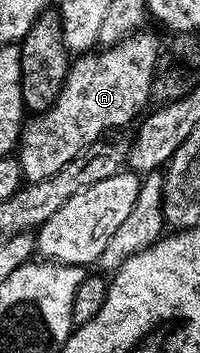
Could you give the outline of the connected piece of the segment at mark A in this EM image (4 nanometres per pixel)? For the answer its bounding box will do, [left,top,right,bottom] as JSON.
[18,30,160,181]

